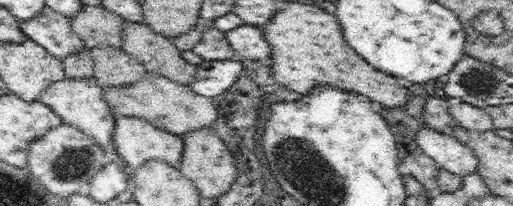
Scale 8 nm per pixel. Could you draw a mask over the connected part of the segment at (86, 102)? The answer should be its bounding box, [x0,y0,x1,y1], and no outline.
[39,75,114,149]

